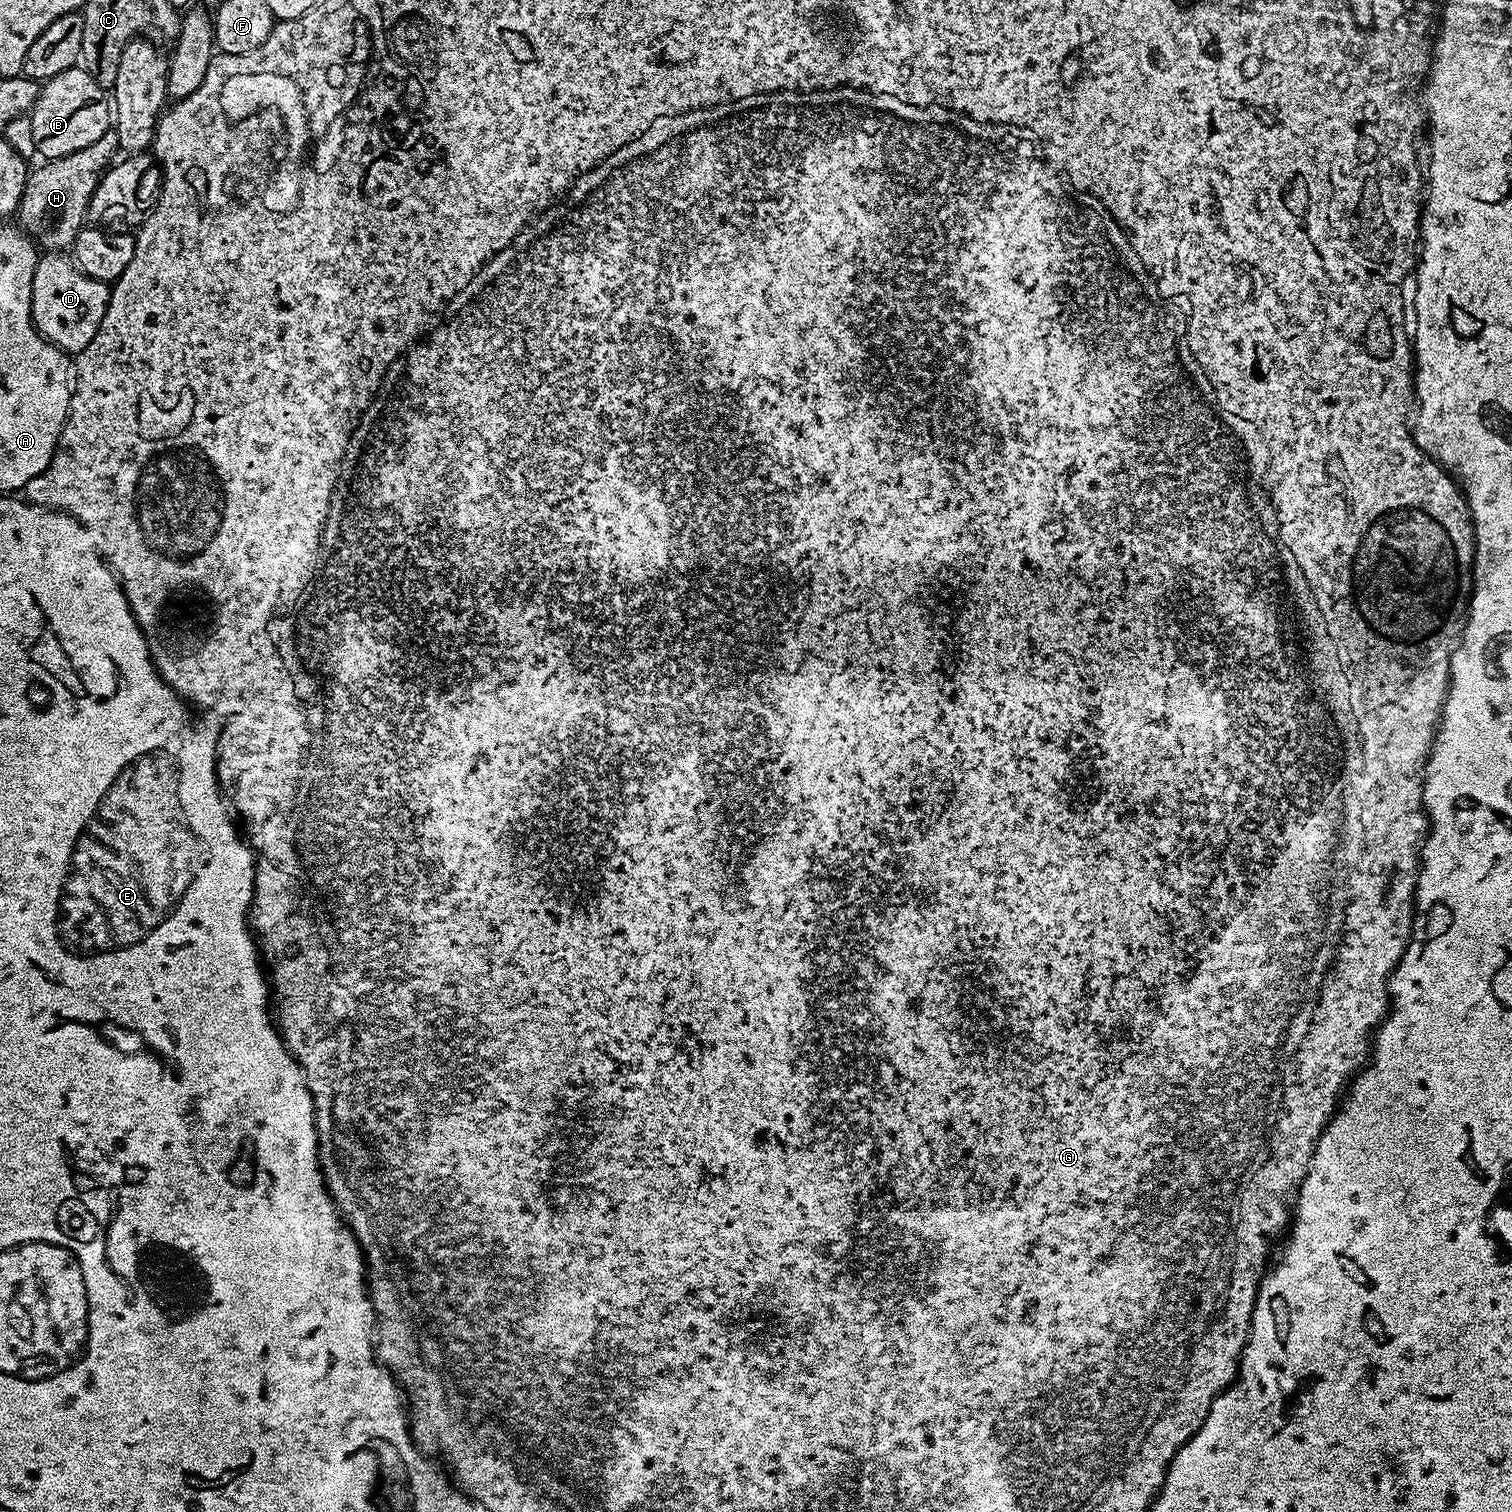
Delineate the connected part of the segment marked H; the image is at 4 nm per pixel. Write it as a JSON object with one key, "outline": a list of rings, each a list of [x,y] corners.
{"outline":[[[110,130],[89,148],[66,154],[55,161],[56,172],[47,172],[40,168],[29,175],[20,199],[18,224],[45,253],[60,254],[71,249],[80,229],[85,227],[90,198],[101,176],[113,163],[112,151],[117,151],[117,148],[116,133]]]}

